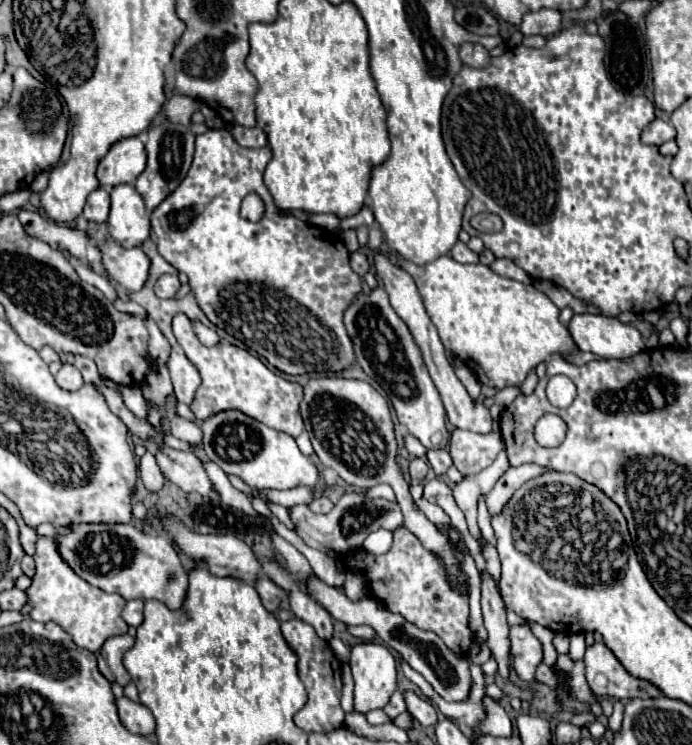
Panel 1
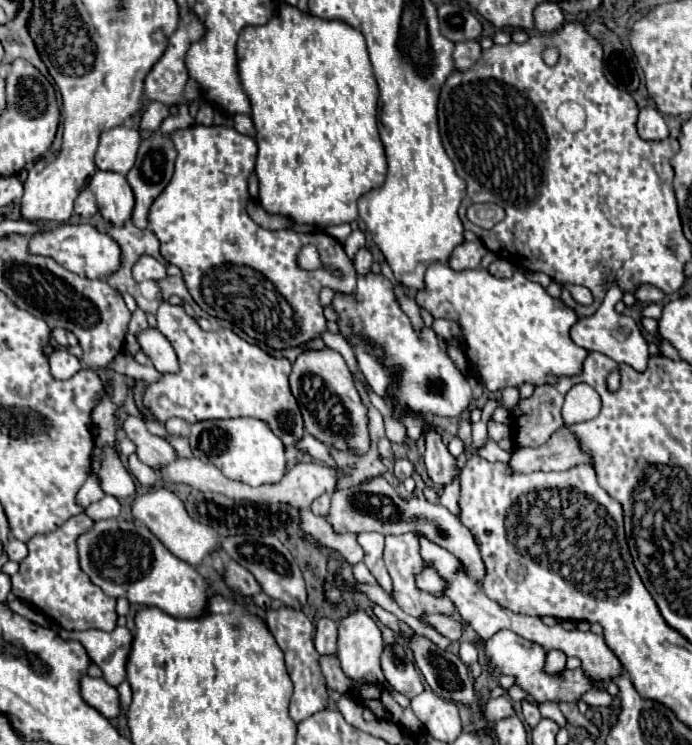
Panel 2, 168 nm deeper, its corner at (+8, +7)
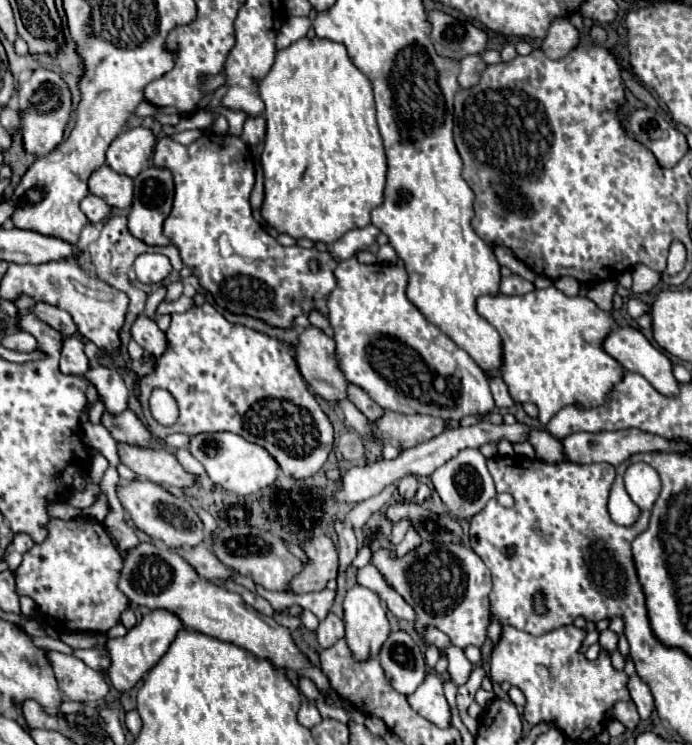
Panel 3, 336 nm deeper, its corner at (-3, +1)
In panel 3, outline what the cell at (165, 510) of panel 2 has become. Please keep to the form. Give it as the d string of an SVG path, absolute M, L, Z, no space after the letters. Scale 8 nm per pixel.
M135 480L129 484L121 484L121 486L117 486L117 492L119 492L119 500L121 500L123 508L131 514L133 524L139 530L143 530L145 534L149 534L153 540L165 542L171 550L185 548L185 546L195 548L203 542L203 538L205 538L203 522L187 500L169 494L159 484L153 484L149 480Z

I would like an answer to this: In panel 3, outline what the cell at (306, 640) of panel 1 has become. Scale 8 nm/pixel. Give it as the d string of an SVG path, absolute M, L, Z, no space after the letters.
M307 700L307 702L301 704L297 718L299 718L299 724L303 724L305 728L313 728L315 724L321 722L321 714L319 714L315 702L311 702L311 700Z

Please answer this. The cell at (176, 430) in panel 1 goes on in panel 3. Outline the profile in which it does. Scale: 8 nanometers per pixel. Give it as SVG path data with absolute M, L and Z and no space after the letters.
M171 434L171 436L165 438L165 444L167 444L169 448L173 448L173 450L177 450L177 448L187 448L189 442L191 442L191 436L187 436L187 434Z

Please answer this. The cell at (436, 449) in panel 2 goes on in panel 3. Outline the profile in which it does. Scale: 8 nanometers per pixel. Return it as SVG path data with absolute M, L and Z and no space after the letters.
M465 448L463 452L459 452L459 456L451 458L447 464L439 466L433 474L431 474L433 486L439 494L439 498L443 500L443 504L457 516L457 518L465 518L469 520L471 516L475 516L489 498L495 496L495 486L491 480L491 474L485 466L485 456L475 450L475 448Z

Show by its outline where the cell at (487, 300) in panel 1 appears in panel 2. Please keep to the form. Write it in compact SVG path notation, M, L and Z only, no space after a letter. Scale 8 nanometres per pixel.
M432 264L428 270L426 270L426 288L416 292L416 302L418 306L426 308L434 318L446 318L446 320L456 320L464 332L464 338L466 338L466 358L468 358L468 366L470 370L484 382L484 386L490 390L490 392L498 392L498 390L504 390L508 386L522 386L524 382L530 382L532 386L542 386L542 384L556 384L562 376L576 376L582 372L582 364L588 356L588 350L576 346L570 338L570 328L578 322L578 314L576 310L568 308L560 298L552 298L540 284L536 282L530 282L524 272L520 268L516 268L516 274L512 278L494 278L492 274L488 274L486 270L462 270L462 272L454 272L450 266L446 264Z

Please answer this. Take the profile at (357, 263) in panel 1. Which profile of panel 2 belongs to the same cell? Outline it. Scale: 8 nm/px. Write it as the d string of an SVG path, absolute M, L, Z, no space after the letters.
M360 248L356 252L356 258L354 258L354 266L360 274L368 274L370 272L370 266L372 266L372 254L368 248Z

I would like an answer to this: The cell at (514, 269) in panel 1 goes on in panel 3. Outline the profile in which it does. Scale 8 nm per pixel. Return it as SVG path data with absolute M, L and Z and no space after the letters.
M511 274L511 276L507 276L507 278L501 278L501 288L499 288L503 294L527 294L527 292L533 292L535 290L535 286L529 282L529 280L525 280L525 278L521 278L521 276L517 276L517 274Z

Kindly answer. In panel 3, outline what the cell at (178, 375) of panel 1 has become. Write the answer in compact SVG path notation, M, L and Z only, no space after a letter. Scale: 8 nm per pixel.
M139 316L135 320L135 324L131 326L131 336L139 346L143 346L143 350L147 350L155 358L167 352L167 334L155 324L155 320L147 316Z

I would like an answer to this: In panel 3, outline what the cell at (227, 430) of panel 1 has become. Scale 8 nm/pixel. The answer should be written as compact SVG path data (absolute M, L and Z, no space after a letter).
M233 432L197 434L189 444L189 452L203 464L211 482L219 484L227 492L253 494L275 484L279 476L279 464L265 448L259 448L259 444L251 444L249 440L243 440L243 436L235 436Z

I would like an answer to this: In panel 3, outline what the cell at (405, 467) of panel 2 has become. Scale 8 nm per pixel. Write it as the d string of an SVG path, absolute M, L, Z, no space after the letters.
M405 476L397 484L399 494L401 494L403 500L413 500L415 498L415 492L417 492L417 486L419 486L419 482L417 482L415 476Z

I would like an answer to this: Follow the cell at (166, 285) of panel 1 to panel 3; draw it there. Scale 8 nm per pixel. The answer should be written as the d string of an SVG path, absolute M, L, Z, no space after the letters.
M139 254L133 270L137 274L137 280L143 284L155 284L165 280L171 274L171 262L163 254Z

